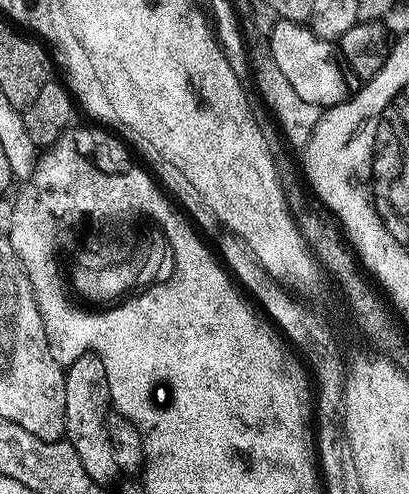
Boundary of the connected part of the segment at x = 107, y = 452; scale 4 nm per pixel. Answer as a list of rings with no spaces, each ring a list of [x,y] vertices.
[[[85,354],[66,365],[65,394],[67,406],[65,436],[83,459],[85,470],[98,474],[100,477],[120,475],[121,469],[111,445],[111,429],[108,424],[113,412],[111,387],[106,379],[102,359]]]

